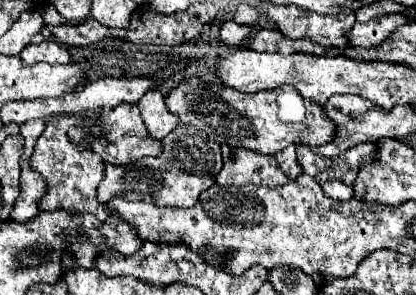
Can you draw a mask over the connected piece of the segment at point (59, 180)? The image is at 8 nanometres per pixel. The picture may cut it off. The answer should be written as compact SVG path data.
M57 115L47 123L45 131L37 139L35 151L31 155L31 167L39 171L47 181L47 195L41 199L39 205L41 205L41 211L65 209L71 213L91 213L97 219L105 221L109 211L107 207L97 203L97 185L103 179L105 163L97 153L71 143L67 137L69 127L83 127L83 123L85 123L85 117L81 115Z

